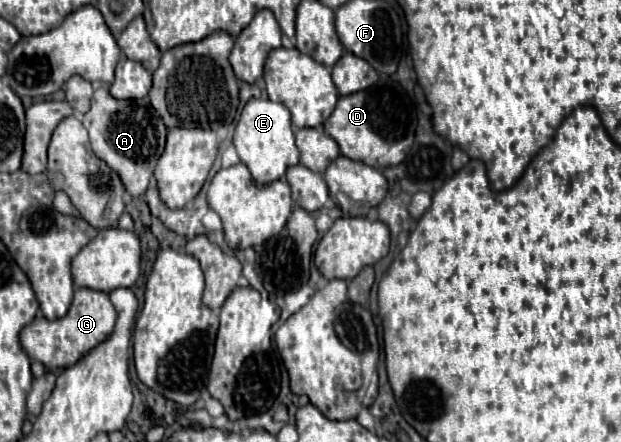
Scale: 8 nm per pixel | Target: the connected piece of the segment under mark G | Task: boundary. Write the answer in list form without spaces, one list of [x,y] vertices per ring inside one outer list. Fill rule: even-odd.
[[[76,289],[74,301],[68,313],[56,321],[48,321],[38,313],[34,321],[20,331],[20,345],[30,359],[40,361],[46,369],[52,369],[52,371],[64,369],[74,365],[92,347],[108,339],[110,333],[114,331],[114,325],[116,325],[116,311],[110,299],[106,297],[106,293],[94,291],[94,289]]]

